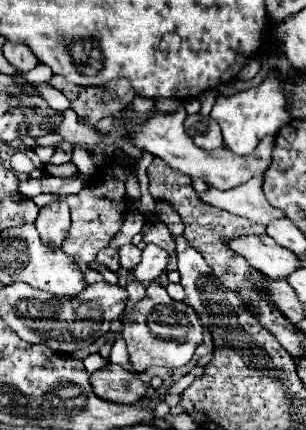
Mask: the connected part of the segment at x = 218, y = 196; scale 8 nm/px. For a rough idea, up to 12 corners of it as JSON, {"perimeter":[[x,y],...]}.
{"perimeter":[[263,179],[229,191],[209,189],[201,201],[245,217],[273,223],[285,217],[267,203]]}

